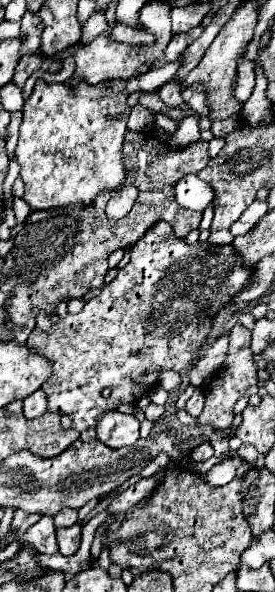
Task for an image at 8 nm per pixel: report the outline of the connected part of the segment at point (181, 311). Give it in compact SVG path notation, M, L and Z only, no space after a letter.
M164 220L156 222L130 248L130 254L130 264L118 270L116 280L106 284L100 296L86 302L80 314L68 314L56 322L50 332L32 330L26 344L52 364L52 374L42 384L42 390L48 396L48 412L70 416L72 428L78 432L94 428L104 412L116 410L124 402L136 404L158 386L158 372L188 368L188 364L198 358L196 352L200 346L208 340L214 316L254 280L254 266L244 266L230 244L188 244L184 238L174 236L172 226Z

